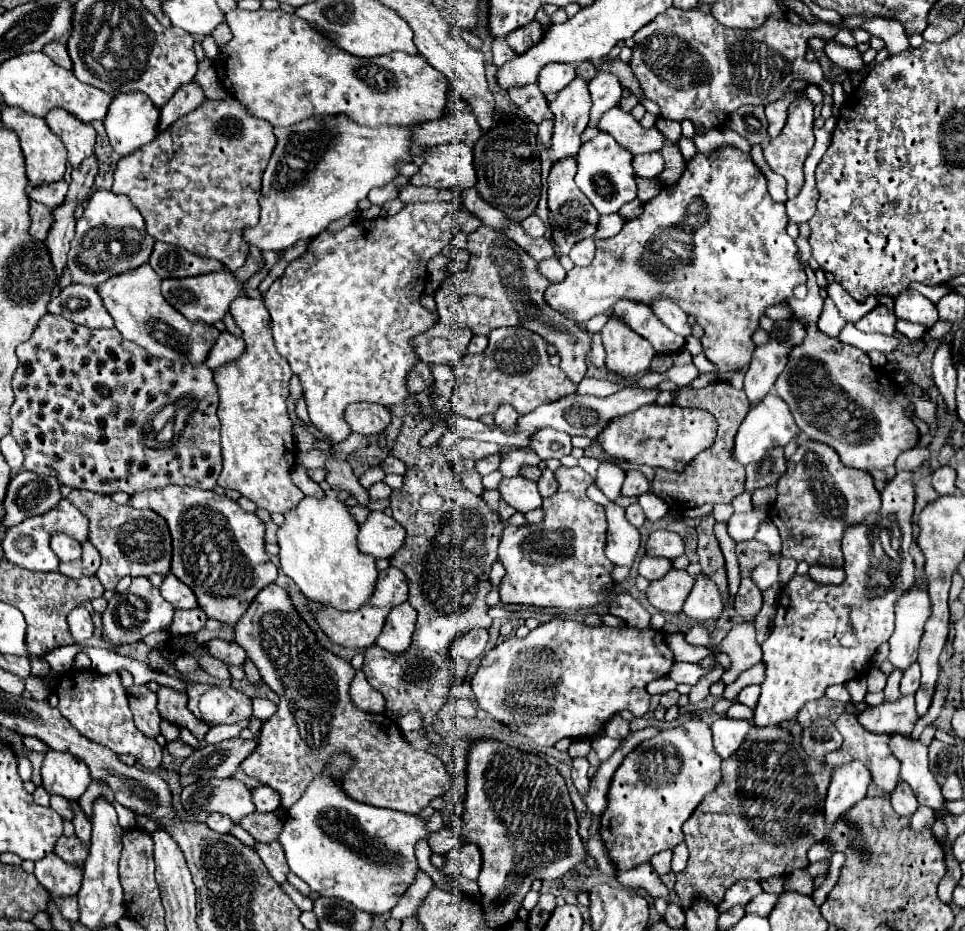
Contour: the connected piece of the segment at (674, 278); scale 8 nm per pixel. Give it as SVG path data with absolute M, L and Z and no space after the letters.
M722 146L710 154L696 154L690 162L686 162L686 170L684 174L680 176L678 184L674 188L664 188L656 198L652 198L650 202L644 204L644 212L640 218L634 218L634 220L628 220L624 224L624 228L612 236L612 238L606 238L606 240L596 240L596 258L592 260L590 266L574 266L564 282L560 284L552 284L546 288L544 292L544 300L546 304L568 316L570 320L574 322L588 322L592 316L596 314L604 314L608 310L612 310L612 304L616 304L618 300L622 298L628 298L628 300L636 300L636 302L644 302L648 304L652 298L668 298L672 302L676 302L686 314L692 314L696 318L696 322L704 328L704 336L702 336L702 346L704 346L704 354L710 362L714 362L718 366L718 372L730 372L730 370L738 370L738 368L746 368L750 364L750 358L752 358L752 352L754 352L754 342L752 342L752 334L754 330L758 328L758 320L764 316L764 312L768 310L768 306L772 304L780 304L784 302L784 298L792 296L792 288L798 286L798 284L806 284L806 274L804 274L804 268L802 264L798 262L796 254L798 254L798 246L796 242L786 234L786 224L788 224L788 216L786 216L786 208L784 204L778 204L770 198L768 194L768 188L766 188L766 176L756 168L756 164L752 162L752 158L744 152L740 152L738 148L734 146Z

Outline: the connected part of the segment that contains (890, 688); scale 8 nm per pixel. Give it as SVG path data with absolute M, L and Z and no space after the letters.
M894 670L888 676L888 684L884 688L884 700L898 700L900 698L900 678L902 678L900 670Z

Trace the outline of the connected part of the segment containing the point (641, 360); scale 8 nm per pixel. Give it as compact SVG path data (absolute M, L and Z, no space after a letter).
M608 312L608 322L602 328L602 342L606 348L606 366L622 378L644 374L656 354L648 340L632 332L612 312Z

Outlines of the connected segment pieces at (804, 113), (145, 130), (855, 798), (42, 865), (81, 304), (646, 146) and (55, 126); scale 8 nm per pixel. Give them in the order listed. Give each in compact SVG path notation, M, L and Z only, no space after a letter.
M802 96L802 98L798 98L790 106L790 110L788 110L788 122L786 122L784 130L780 132L780 136L762 146L766 164L770 166L770 170L774 174L780 174L780 176L786 178L786 182L788 182L788 198L796 198L798 192L800 192L800 188L802 188L802 184L804 184L804 170L802 170L804 168L804 160L806 160L808 152L814 146L812 122L814 122L814 106L812 106L812 102L806 96Z
M142 92L116 94L112 104L110 104L110 110L104 118L106 132L108 132L108 138L110 138L110 146L120 156L128 156L136 150L140 150L144 144L152 142L158 136L158 122L160 122L160 110Z
M858 760L840 764L832 772L832 780L828 786L824 816L826 824L834 824L848 808L860 802L866 796L866 788L870 784L870 772Z
M54 852L44 856L44 860L34 862L34 876L36 880L48 890L50 896L76 896L82 884L82 870L84 866L68 864L60 860Z
M70 284L58 292L48 304L50 314L64 316L74 324L82 324L88 328L112 328L112 318L104 310L102 300L96 288L88 288L84 284Z
M618 106L604 112L598 122L598 128L614 136L614 140L628 148L632 154L662 152L666 144L664 134L660 134L656 128L642 128L628 112L620 110Z
M52 108L52 112L48 112L46 116L46 122L52 132L64 140L64 146L68 150L68 162L72 164L72 168L78 168L84 158L94 154L96 132L90 124L76 120L76 116L64 112L62 108Z

